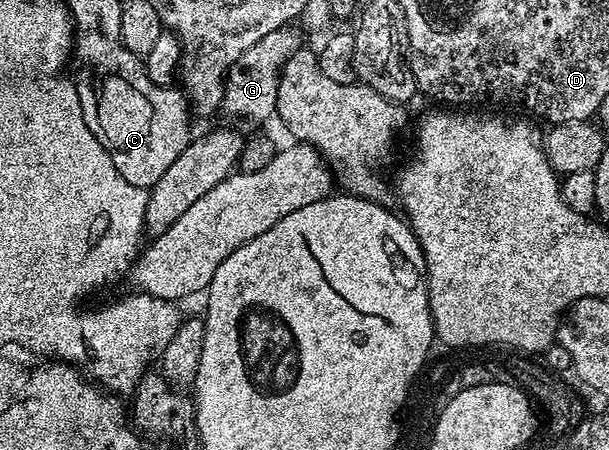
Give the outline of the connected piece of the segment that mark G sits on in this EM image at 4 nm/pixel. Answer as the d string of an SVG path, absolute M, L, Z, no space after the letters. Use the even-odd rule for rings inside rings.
M290 26L279 27L273 33L261 37L257 45L245 49L245 53L237 57L235 64L227 68L227 74L223 80L221 111L232 115L235 119L252 119L255 123L275 115L279 68L293 52L300 50L301 47L298 37L291 30Z

